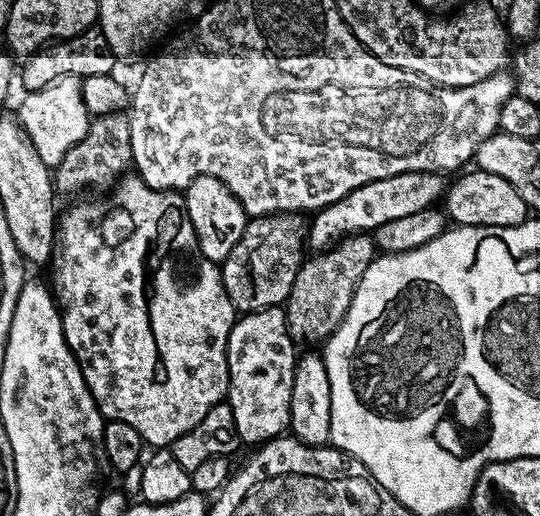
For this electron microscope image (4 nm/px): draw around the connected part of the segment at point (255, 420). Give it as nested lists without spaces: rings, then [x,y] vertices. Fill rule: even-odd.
[[[282,308],[262,309],[256,313],[242,314],[235,326],[229,331],[227,340],[227,384],[226,404],[233,411],[233,423],[237,423],[237,435],[244,446],[258,447],[274,437],[284,436],[288,432],[289,399],[293,395],[293,375],[297,360],[297,346],[287,330],[287,315]]]

